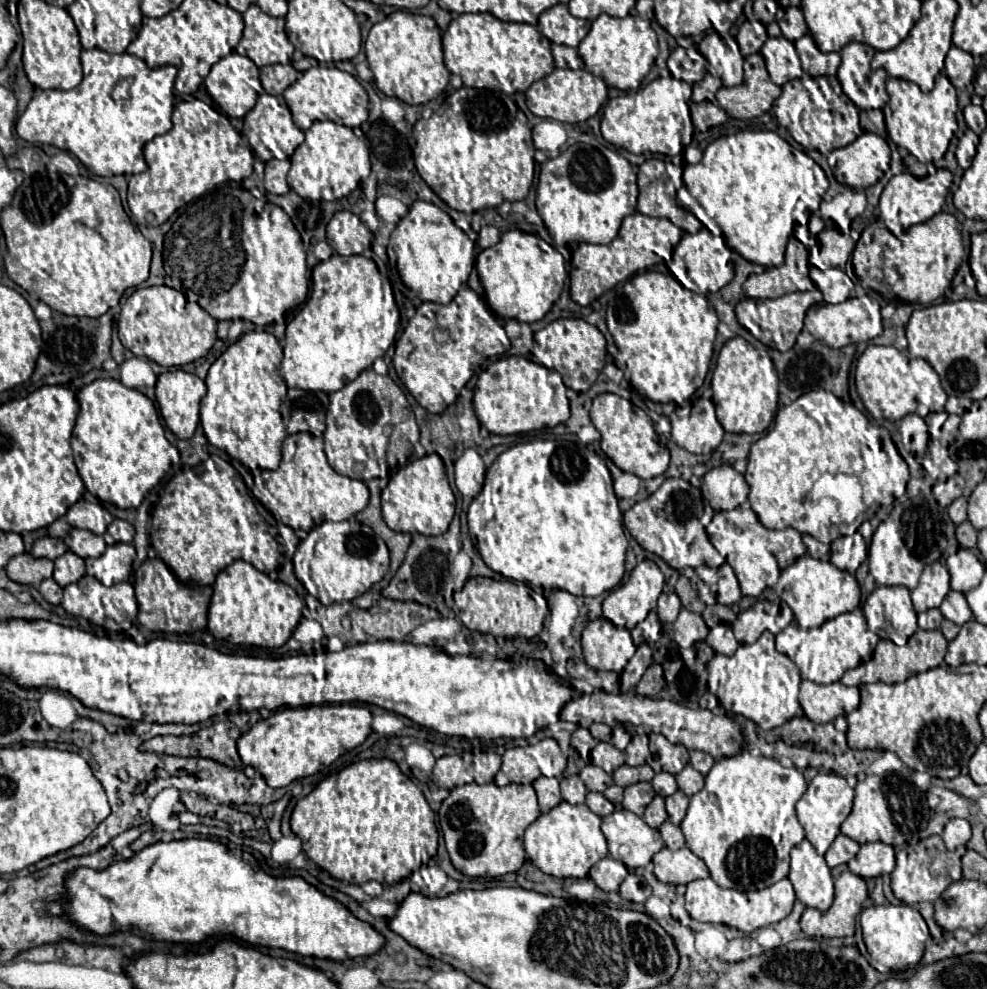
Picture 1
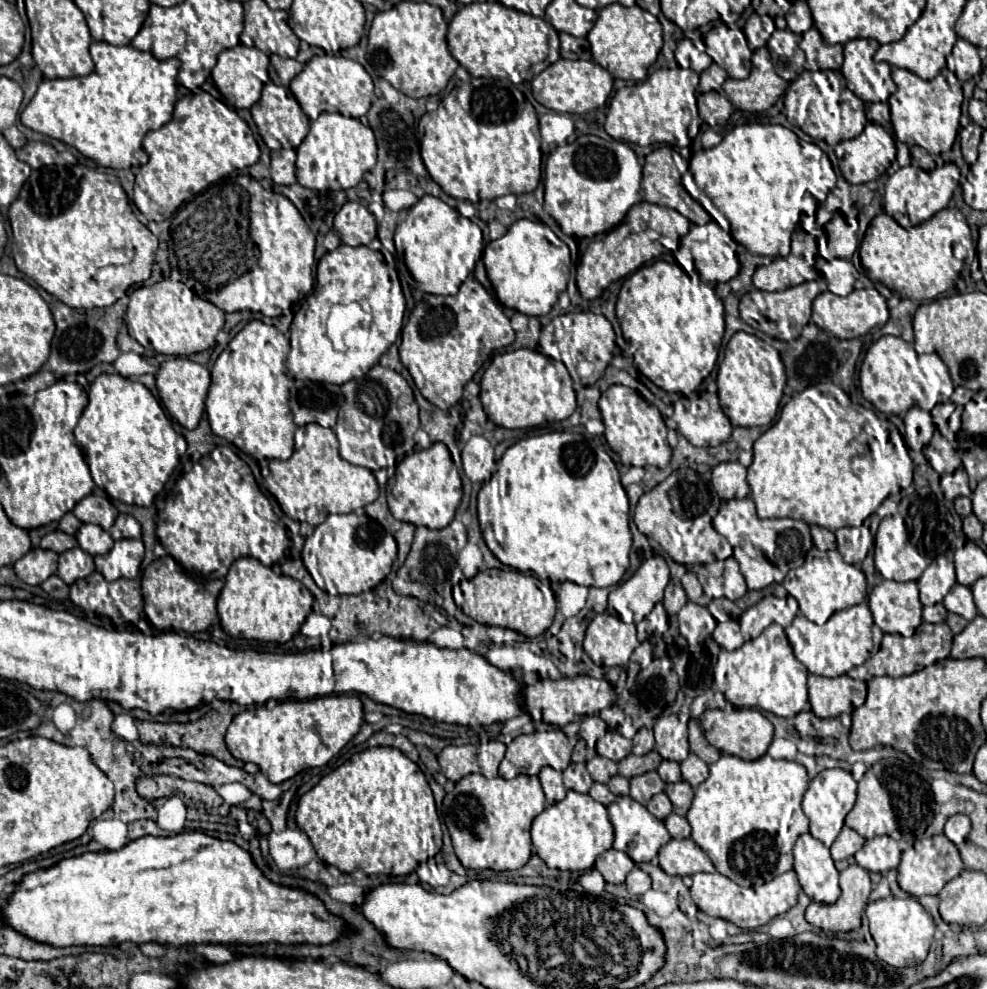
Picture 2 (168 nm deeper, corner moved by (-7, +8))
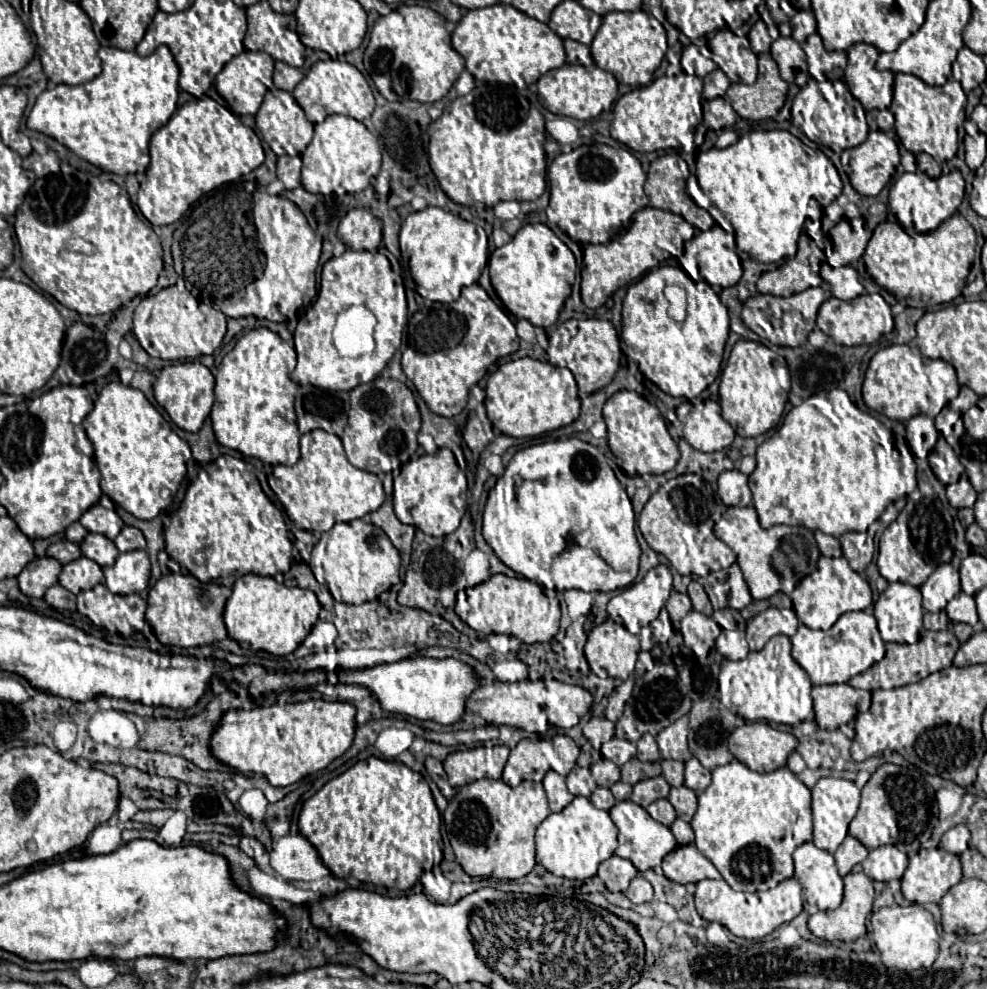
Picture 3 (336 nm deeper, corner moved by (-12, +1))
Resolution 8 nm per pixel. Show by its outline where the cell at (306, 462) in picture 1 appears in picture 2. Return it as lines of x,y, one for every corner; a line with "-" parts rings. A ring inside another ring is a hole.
318,423
298,427
294,442
297,447
288,461
269,460
270,464
261,468
269,493
287,516
310,525
320,525
330,513
352,513
378,499
380,489
374,473
340,457
338,439
332,429
324,429

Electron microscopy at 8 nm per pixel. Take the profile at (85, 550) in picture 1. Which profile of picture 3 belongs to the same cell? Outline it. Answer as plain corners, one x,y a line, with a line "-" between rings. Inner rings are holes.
87,534
79,546
83,556
87,556
89,560
95,560
99,566
113,566
119,554
117,546
103,534

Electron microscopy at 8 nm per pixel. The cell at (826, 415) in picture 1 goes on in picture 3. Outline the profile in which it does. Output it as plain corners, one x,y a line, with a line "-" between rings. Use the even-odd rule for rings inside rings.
833,388
813,394
801,406
795,406
785,416
783,426
757,448
757,468
749,476
749,488
763,528
775,524
805,526
839,538
849,530
867,532
869,524
875,522
891,502
907,497
917,488
915,458
903,437
885,428
871,414
861,412
843,390

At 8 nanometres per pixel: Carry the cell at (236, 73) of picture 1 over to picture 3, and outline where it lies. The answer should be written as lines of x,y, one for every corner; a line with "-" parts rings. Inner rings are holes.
245,50
217,74
215,88
235,114
255,114
267,92
259,78
269,78
271,74
273,58
269,58
269,54

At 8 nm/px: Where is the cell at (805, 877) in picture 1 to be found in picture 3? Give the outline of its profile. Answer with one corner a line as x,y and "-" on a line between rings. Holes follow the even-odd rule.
805,842
793,852
793,860
795,860
795,878
803,888
805,900
817,906
819,910
835,910
843,900
843,878
835,868
833,856
825,850
819,850
813,842

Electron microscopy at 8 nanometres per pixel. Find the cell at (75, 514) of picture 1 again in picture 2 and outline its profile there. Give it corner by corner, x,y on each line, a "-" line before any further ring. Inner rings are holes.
88,495
84,497
72,511
82,523
94,523
104,527
106,531
112,527
118,516
118,511
111,501
106,497
98,497
98,495

